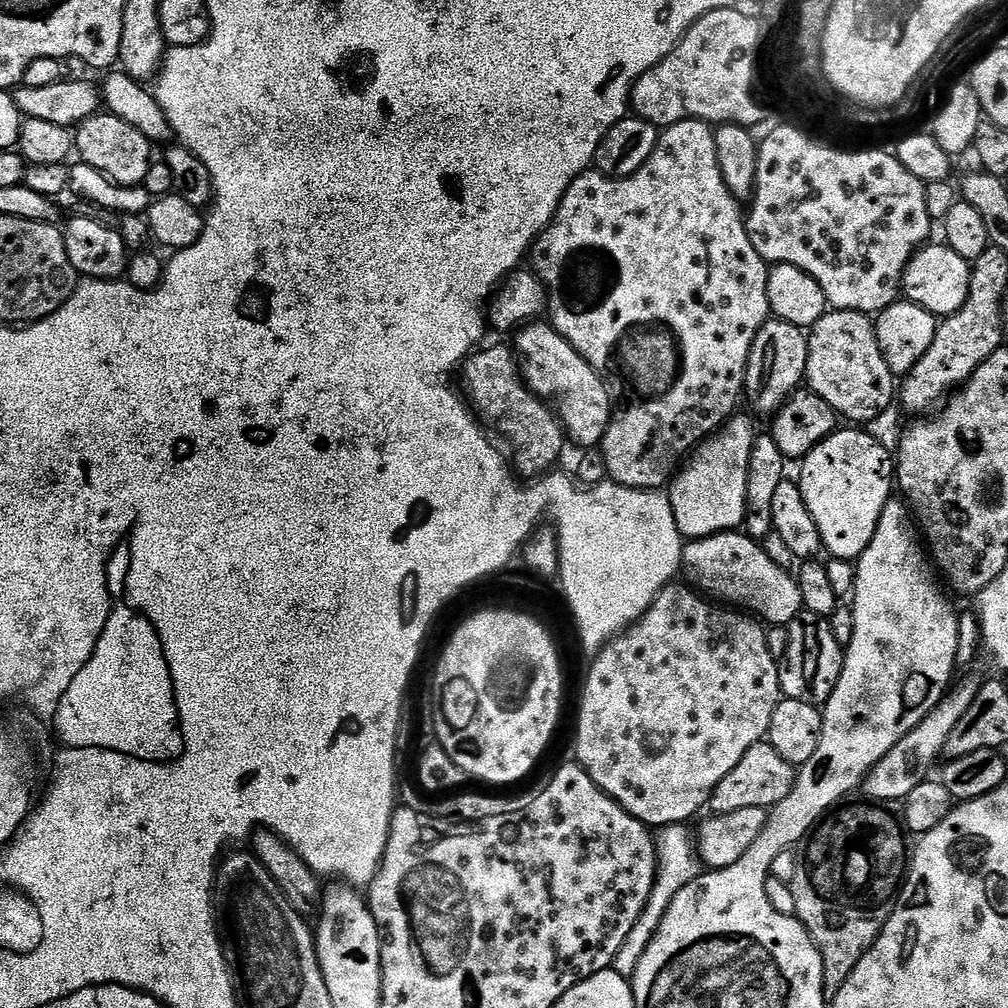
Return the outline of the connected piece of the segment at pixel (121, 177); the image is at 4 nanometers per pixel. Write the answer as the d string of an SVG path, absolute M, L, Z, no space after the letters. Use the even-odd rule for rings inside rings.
M97 114L85 120L74 132L74 152L83 163L94 166L116 184L127 188L143 185L147 171L154 163L153 141L147 140L134 126L122 122L111 114ZM80 155L80 156L79 156Z

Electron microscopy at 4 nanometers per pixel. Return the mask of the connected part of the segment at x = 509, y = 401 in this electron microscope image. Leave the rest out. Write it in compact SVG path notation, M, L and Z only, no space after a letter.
M496 344L493 348L483 348L473 351L462 365L463 395L489 429L497 428L502 435L508 436L512 443L510 460L515 475L520 478L539 478L559 465L556 463L564 452L564 444L566 445L564 425L560 423L556 413L528 389L511 347L503 348Z

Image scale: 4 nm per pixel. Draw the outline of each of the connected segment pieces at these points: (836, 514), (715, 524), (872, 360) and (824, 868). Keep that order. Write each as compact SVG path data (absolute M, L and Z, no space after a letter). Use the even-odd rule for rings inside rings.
M844 427L827 436L803 457L798 483L802 498L806 498L806 506L818 526L823 551L829 552L827 555L833 560L855 562L866 546L870 546L882 510L893 495L894 456L868 430Z
M740 415L729 417L707 440L701 441L669 485L668 497L674 518L685 539L700 539L743 525L746 478L756 430L748 417Z
M825 311L824 316L813 324L807 333L808 338L808 375L807 387L818 398L822 398L836 411L837 417L846 419L856 426L868 426L871 420L876 420L891 404L898 392L897 377L886 366L886 360L878 346L876 325L871 315L862 312Z
M856 802L856 810L846 810L842 806L842 814L833 811L829 813L830 822L821 821L810 833L810 839L807 841L808 849L805 850L804 856L802 852L802 867L798 870L798 874L791 884L792 893L794 894L794 906L796 907L796 919L804 923L804 928L812 935L812 941L816 944L816 949L820 951L822 958L822 966L824 967L824 998L830 1002L838 994L838 990L846 982L846 978L850 978L850 974L854 970L854 966L858 966L860 959L872 949L874 942L880 937L880 932L884 929L884 924L890 918L894 907L894 901L897 899L898 893L902 885L897 882L898 872L906 872L910 863L910 844L904 841L906 837L906 829L899 815L892 815L889 807L884 807L878 812L878 802L876 802L876 810L868 810L868 802Z

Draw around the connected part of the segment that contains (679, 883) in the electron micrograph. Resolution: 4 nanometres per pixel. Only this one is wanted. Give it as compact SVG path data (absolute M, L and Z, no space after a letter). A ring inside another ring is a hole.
M684 826L669 827L667 829L668 836L659 837L656 840L656 881L652 887L650 898L646 902L646 910L642 910L634 930L630 930L626 942L622 942L622 950L618 950L614 965L618 974L631 978L638 966L638 958L642 958L646 946L650 946L650 942L670 906L670 902L674 902L674 894L678 894L678 890L682 890L682 886L690 883L701 871L702 861L699 855L693 851L694 840L693 837L692 840L688 837L686 829L687 827Z

